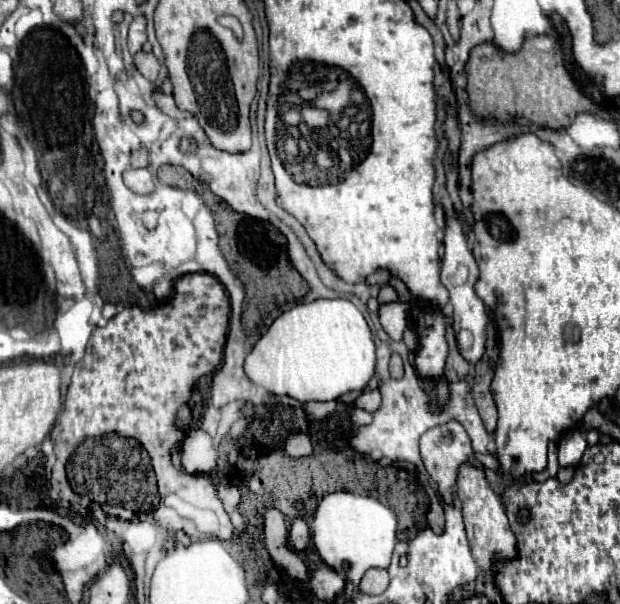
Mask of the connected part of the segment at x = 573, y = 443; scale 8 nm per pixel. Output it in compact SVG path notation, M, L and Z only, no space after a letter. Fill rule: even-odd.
M571 431L559 441L559 465L577 465L587 449L587 441L581 431Z

